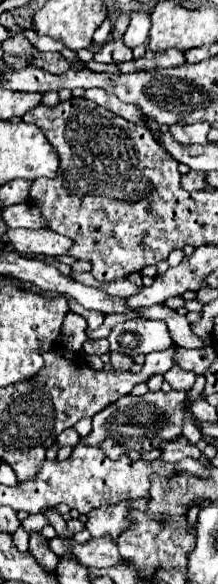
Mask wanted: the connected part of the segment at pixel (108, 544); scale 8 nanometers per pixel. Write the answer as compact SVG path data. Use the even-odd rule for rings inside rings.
M51 538L49 546L57 556L65 554L65 550L73 550L73 556L77 556L83 566L107 568L121 562L121 554L113 538L91 538L87 544L79 544L73 538L71 542L65 542L65 538Z

